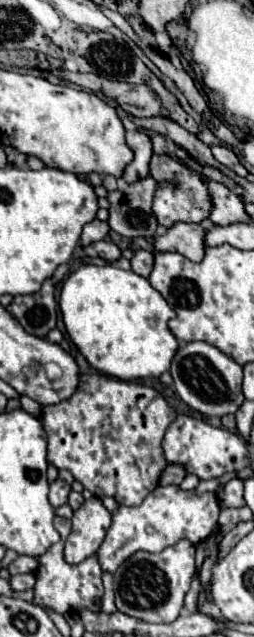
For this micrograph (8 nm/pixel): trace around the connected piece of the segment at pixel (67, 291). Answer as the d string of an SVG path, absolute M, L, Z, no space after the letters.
M80 265L74 269L62 285L60 291L60 311L66 331L88 363L110 377L122 381L160 377L170 369L170 363L178 351L178 341L168 329L168 321L176 315L166 299L150 285L148 279L136 275L134 271L124 271L112 265Z

